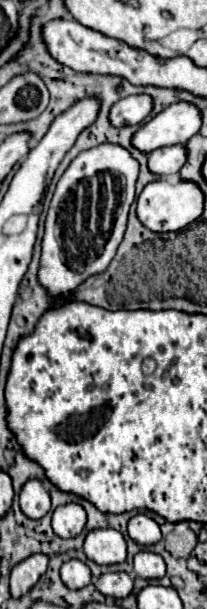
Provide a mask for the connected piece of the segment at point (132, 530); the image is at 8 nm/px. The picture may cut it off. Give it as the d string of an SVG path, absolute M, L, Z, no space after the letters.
M136 514L128 522L128 536L138 544L138 546L152 546L160 542L160 526L148 518L146 514Z

